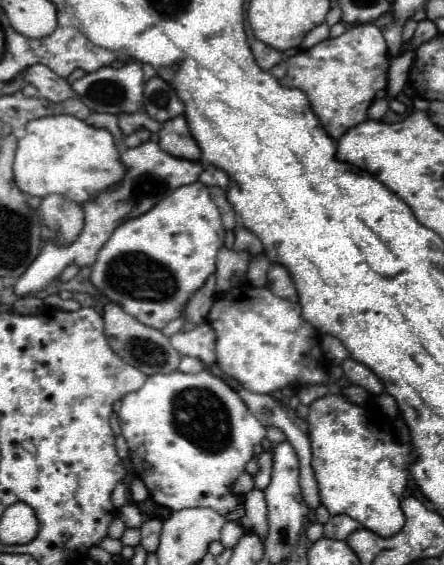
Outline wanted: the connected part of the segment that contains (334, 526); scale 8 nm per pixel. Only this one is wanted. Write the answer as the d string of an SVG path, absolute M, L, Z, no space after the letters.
M334 515L330 521L324 525L324 535L330 539L346 539L352 531L356 531L360 523L348 515Z

